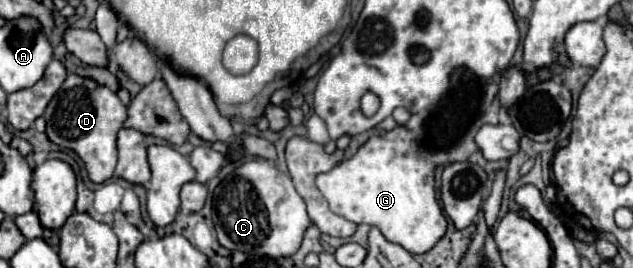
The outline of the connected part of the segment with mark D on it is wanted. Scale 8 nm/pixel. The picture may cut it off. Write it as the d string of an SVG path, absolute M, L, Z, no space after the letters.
M67 73L65 83L49 101L43 119L47 121L47 137L59 147L73 149L85 163L93 183L105 183L113 177L117 163L117 131L127 119L127 107L121 103L117 93L101 87L89 77Z

